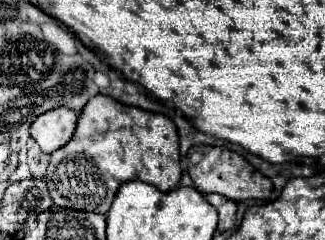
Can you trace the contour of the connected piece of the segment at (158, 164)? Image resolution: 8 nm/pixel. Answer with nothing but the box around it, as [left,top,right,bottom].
[47,95,181,213]

